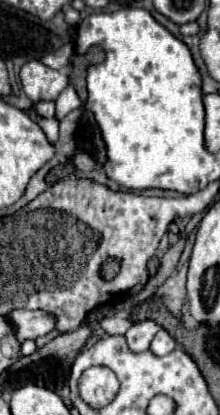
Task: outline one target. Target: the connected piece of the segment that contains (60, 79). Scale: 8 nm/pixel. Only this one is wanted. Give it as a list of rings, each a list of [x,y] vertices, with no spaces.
[[[29,61],[19,71],[23,91],[31,101],[55,101],[67,87],[69,77],[61,71],[45,67],[41,61]]]

